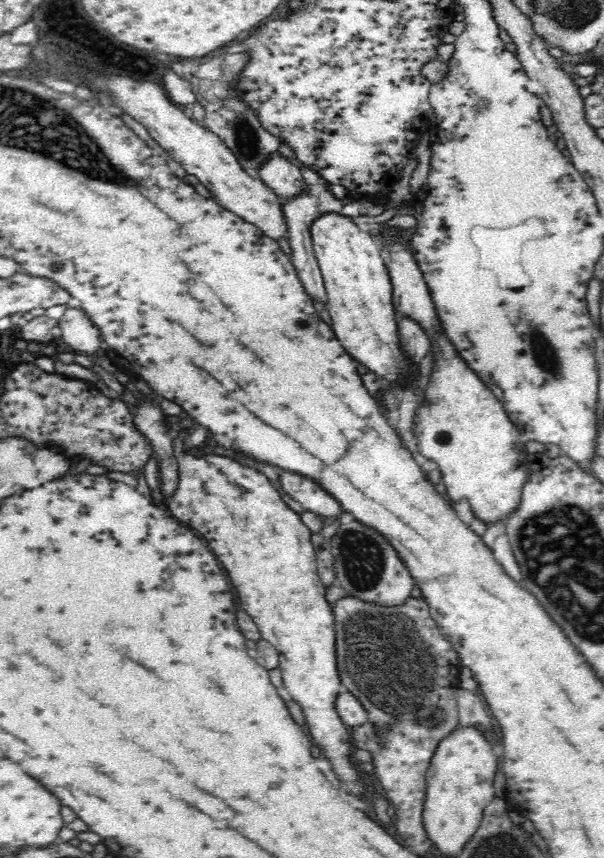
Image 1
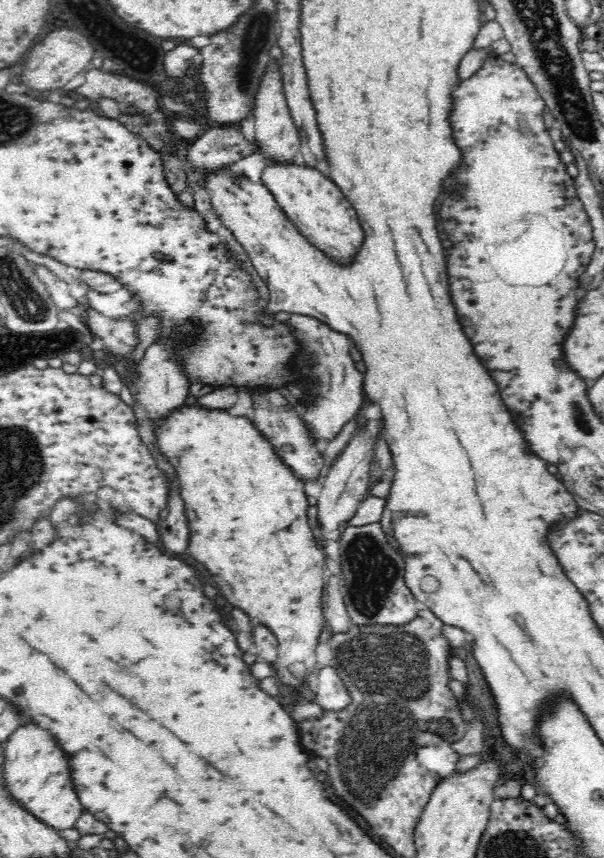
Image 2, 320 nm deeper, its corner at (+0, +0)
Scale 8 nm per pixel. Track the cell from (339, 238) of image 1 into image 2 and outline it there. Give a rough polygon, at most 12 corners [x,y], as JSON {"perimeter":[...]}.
{"perimeter":[[268,164],[261,181],[326,259],[350,267],[364,229],[315,168]]}

